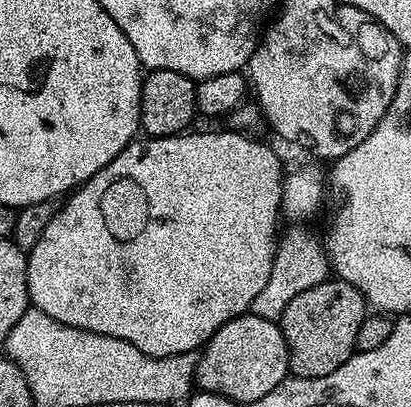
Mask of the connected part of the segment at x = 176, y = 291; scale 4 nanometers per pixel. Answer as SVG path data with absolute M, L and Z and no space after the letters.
M239 130L195 131L177 136L132 140L125 146L125 150L121 150L121 154L117 154L117 158L113 158L113 162L109 162L109 166L93 174L93 178L80 184L62 201L64 204L56 211L49 226L45 226L45 230L34 237L35 245L27 252L27 294L34 308L49 314L49 318L57 318L57 322L65 326L105 334L109 338L121 338L137 346L137 350L141 350L146 356L160 357L202 349L211 335L225 326L225 322L244 315L254 305L257 294L261 294L273 270L277 233L280 231L279 222L281 223L285 169L283 170L278 154L269 145L254 140L251 134L244 134Z

